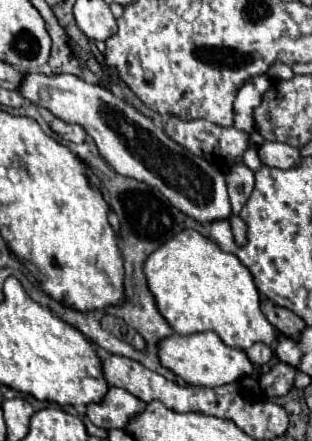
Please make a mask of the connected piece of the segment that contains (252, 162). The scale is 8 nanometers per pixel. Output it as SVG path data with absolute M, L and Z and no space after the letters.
M250 148L250 150L246 150L244 152L244 160L242 160L250 170L254 170L254 172L258 172L260 170L260 166L262 166L262 162L260 162L260 158L258 158L258 152L254 150L254 148Z

